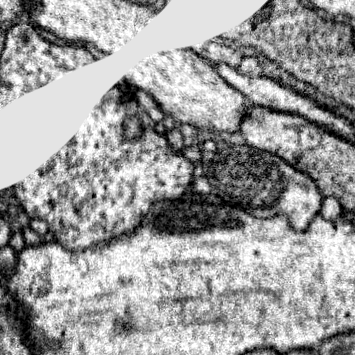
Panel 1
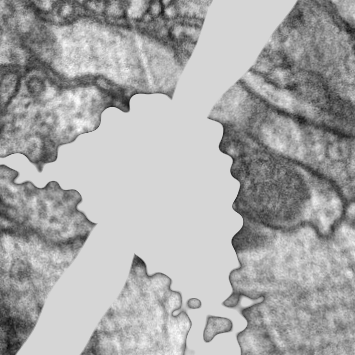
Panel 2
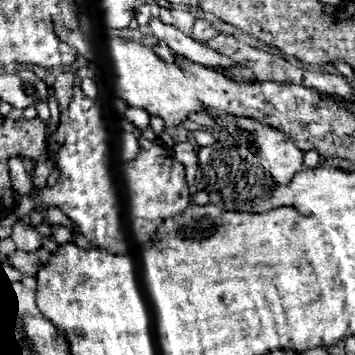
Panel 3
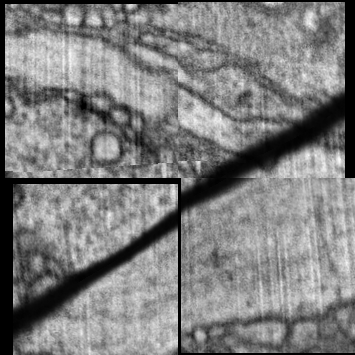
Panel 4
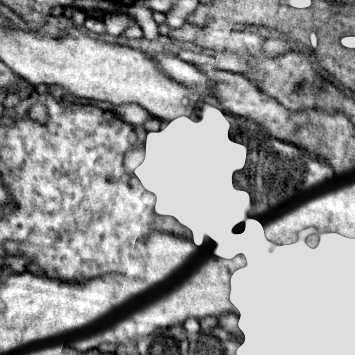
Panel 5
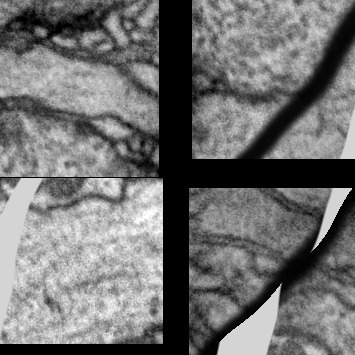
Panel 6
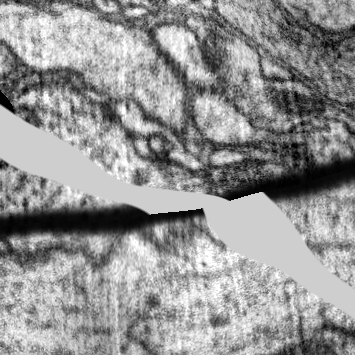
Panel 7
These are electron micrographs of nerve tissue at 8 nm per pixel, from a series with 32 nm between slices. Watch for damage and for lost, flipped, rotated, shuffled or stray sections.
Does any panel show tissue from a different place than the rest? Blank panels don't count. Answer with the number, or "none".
none

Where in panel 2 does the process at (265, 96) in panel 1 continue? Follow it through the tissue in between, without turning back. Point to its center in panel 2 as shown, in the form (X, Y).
(278, 99)

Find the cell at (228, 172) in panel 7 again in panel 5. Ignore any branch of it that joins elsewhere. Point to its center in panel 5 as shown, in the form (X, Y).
(292, 179)

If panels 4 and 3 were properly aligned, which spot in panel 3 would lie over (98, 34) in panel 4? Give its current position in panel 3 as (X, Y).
(119, 34)

